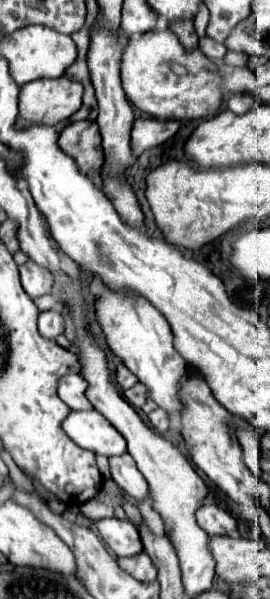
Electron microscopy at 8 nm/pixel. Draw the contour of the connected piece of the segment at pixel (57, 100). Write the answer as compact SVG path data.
M67 76L49 80L33 80L21 86L19 94L19 126L25 124L49 124L69 120L81 108L83 84Z

